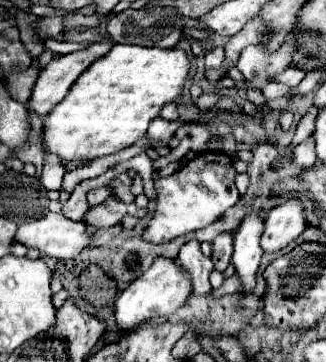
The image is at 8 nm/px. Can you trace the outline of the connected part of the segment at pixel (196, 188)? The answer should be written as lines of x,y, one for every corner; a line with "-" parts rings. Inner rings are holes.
205,151
195,159
187,161
179,171
165,179
155,181
155,189
159,193
157,211
151,221
143,227
143,239
149,243
167,243
185,233
203,229
217,221
223,211
233,207
239,201
239,193
235,187
235,169
231,157
225,153

